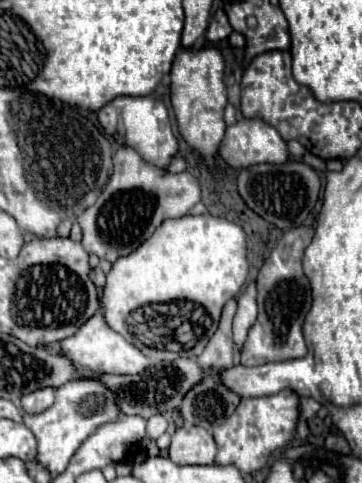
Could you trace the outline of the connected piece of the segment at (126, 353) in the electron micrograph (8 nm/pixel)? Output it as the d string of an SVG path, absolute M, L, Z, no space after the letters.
M101 311L95 313L75 335L61 341L61 353L77 365L83 365L85 369L95 369L103 373L141 373L149 367L149 359L141 355L139 349L119 337L119 333L115 333L113 329L107 329Z

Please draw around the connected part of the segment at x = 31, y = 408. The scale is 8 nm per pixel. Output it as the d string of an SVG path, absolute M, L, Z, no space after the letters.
M37 389L35 393L27 393L21 399L21 407L27 415L37 415L47 411L55 403L55 391L53 389Z

